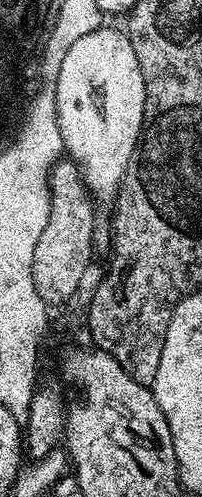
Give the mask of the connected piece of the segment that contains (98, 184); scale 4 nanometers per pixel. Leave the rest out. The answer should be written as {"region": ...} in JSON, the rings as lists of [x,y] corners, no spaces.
{"region":[[[101,27],[90,29],[86,35],[82,35],[82,39],[78,39],[74,47],[66,51],[54,88],[63,152],[80,168],[84,186],[91,193],[93,202],[111,206],[120,193],[124,172],[140,142],[140,131],[144,128],[146,89],[127,32],[120,30],[119,33],[116,29]]]}

